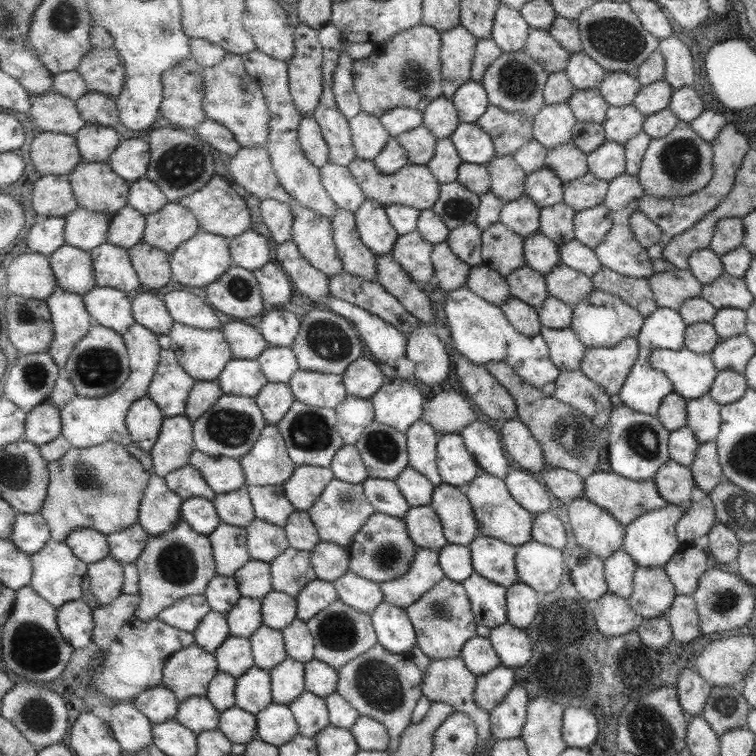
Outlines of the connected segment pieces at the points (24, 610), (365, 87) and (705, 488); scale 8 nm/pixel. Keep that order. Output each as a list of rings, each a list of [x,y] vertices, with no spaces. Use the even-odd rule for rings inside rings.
[[[31,585],[16,591],[16,606],[3,626],[1,647],[6,666],[27,681],[42,684],[63,676],[75,648],[65,641],[58,624],[58,608],[37,594]]]
[[[419,24],[417,27],[392,36],[383,43],[376,44],[368,57],[357,59],[354,62],[354,85],[360,96],[362,110],[380,117],[385,111],[403,106],[424,111],[436,98],[444,96],[444,74],[441,60],[442,32]]]
[[[714,442],[701,443],[701,446],[697,448],[695,458],[688,467],[692,468],[693,480],[696,482],[697,488],[707,495],[713,487],[721,481],[725,481]]]

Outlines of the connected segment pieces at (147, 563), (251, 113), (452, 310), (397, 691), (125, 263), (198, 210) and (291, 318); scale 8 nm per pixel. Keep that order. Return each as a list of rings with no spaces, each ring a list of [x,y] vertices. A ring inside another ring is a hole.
[[[186,520],[165,534],[149,535],[148,546],[135,562],[140,576],[140,606],[136,615],[144,621],[157,619],[165,608],[191,595],[204,595],[208,584],[218,575],[212,540],[197,532]]]
[[[231,52],[217,66],[204,67],[204,107],[208,118],[224,124],[240,141],[241,146],[268,146],[272,128],[272,113],[269,112],[268,97],[260,83],[248,73],[242,55]]]
[[[465,286],[447,292],[444,312],[456,350],[473,363],[477,365],[507,363],[528,384],[536,385],[541,389],[550,382],[556,383],[562,373],[553,364],[548,342],[543,335],[525,336],[509,322],[500,305],[485,300],[484,297],[473,292],[473,289]]]
[[[378,643],[371,651],[345,664],[339,670],[338,693],[356,708],[361,716],[370,716],[381,721],[392,738],[392,754],[400,749],[400,740],[405,729],[413,723],[413,713],[424,695],[422,684],[424,672],[406,654],[397,654]]]
[[[108,241],[92,251],[96,269],[96,286],[118,288],[131,292],[142,284],[128,249]]]
[[[216,174],[200,191],[184,196],[181,200],[177,200],[177,202],[193,211],[197,220],[200,220],[202,230],[224,236],[230,240],[249,231],[251,224],[253,224],[249,206],[233,190],[231,183],[227,182],[226,179],[223,180],[221,175]]]
[[[281,306],[272,307],[257,327],[271,346],[292,347],[300,335],[302,322],[299,322],[293,309]]]

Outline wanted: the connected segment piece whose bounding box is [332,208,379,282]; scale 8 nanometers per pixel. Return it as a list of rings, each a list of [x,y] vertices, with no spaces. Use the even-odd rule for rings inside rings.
[[[338,208],[332,225],[344,270],[363,280],[379,282],[378,256],[362,240],[356,225],[355,212]]]

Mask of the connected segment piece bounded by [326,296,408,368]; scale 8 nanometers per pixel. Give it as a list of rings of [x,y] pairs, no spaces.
[[[330,296],[326,307],[334,313],[344,316],[350,320],[356,329],[360,332],[361,340],[366,343],[368,350],[375,357],[376,361],[380,361],[389,367],[397,367],[397,361],[407,356],[408,352],[408,336],[406,333],[401,332],[394,324],[381,318],[377,314],[373,314],[356,304],[347,300]]]

